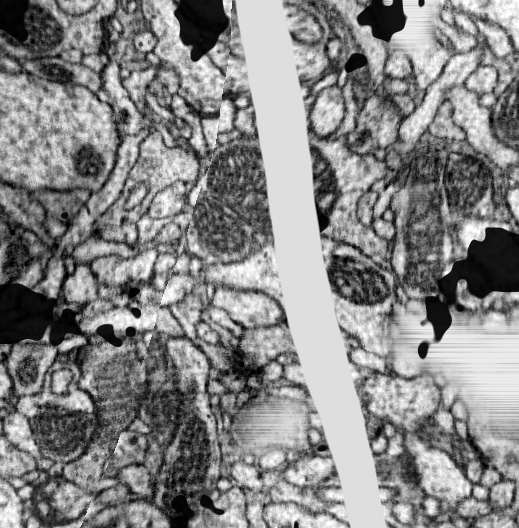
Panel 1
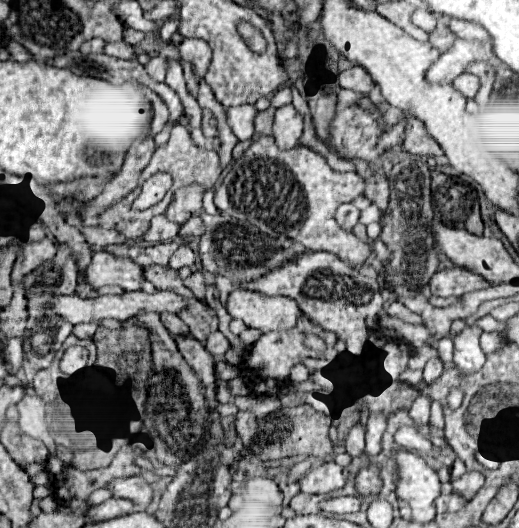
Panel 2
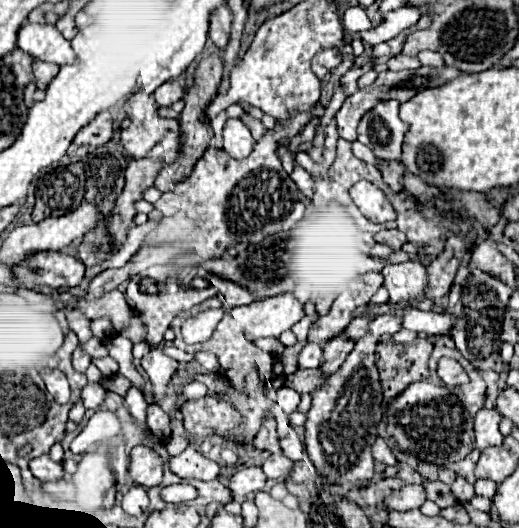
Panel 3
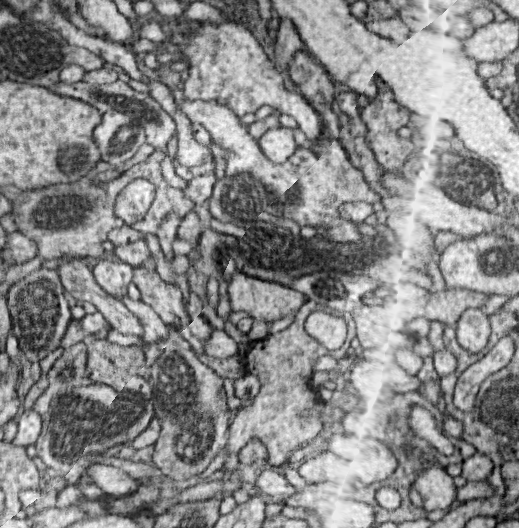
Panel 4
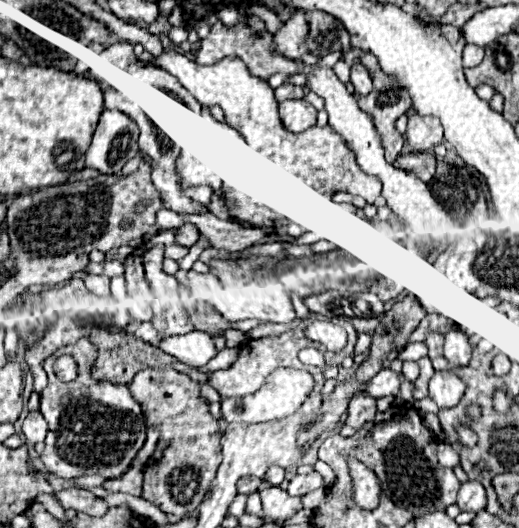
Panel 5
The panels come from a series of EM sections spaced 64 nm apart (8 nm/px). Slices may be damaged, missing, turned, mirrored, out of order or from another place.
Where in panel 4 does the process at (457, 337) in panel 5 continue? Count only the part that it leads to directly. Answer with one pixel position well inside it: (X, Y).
(473, 329)

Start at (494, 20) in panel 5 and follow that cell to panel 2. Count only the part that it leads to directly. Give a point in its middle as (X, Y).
(453, 62)

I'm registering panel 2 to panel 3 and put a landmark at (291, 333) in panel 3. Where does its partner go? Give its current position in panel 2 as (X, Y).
(232, 322)

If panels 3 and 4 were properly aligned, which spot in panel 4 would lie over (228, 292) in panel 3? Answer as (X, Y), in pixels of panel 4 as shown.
(307, 277)

